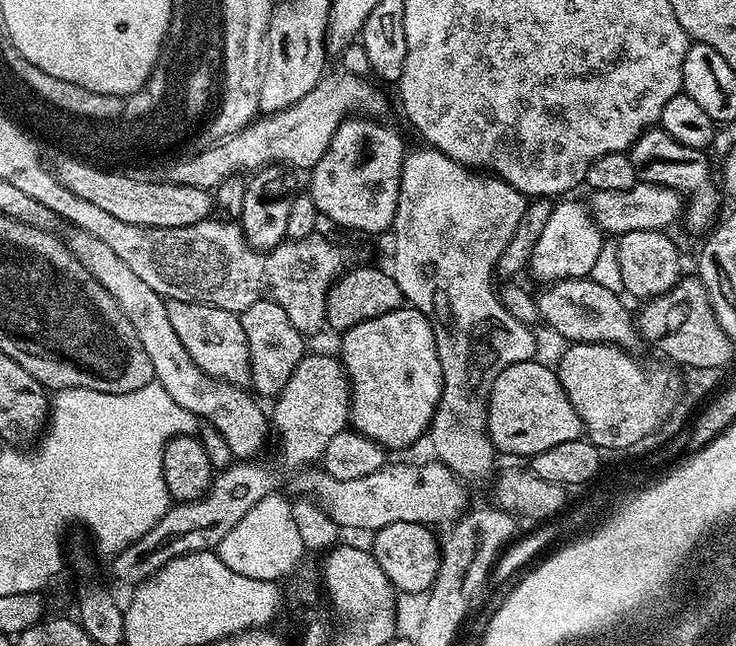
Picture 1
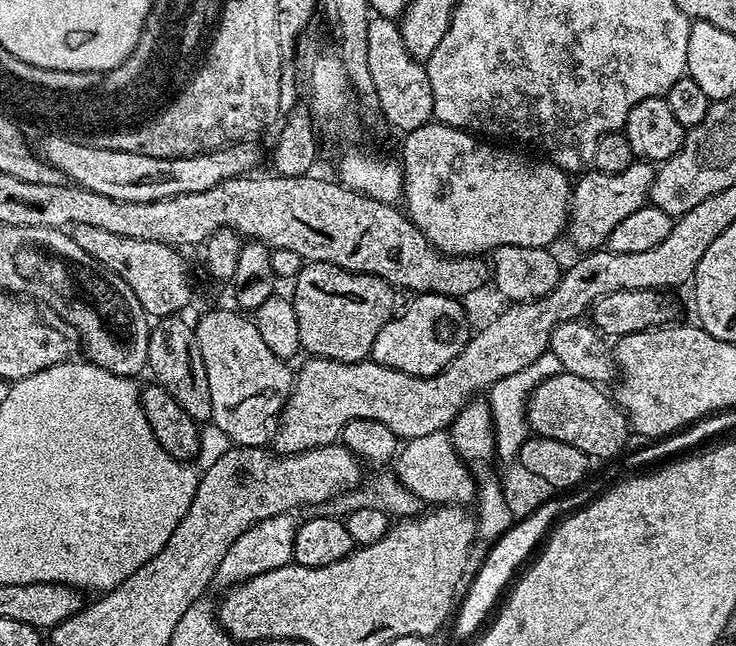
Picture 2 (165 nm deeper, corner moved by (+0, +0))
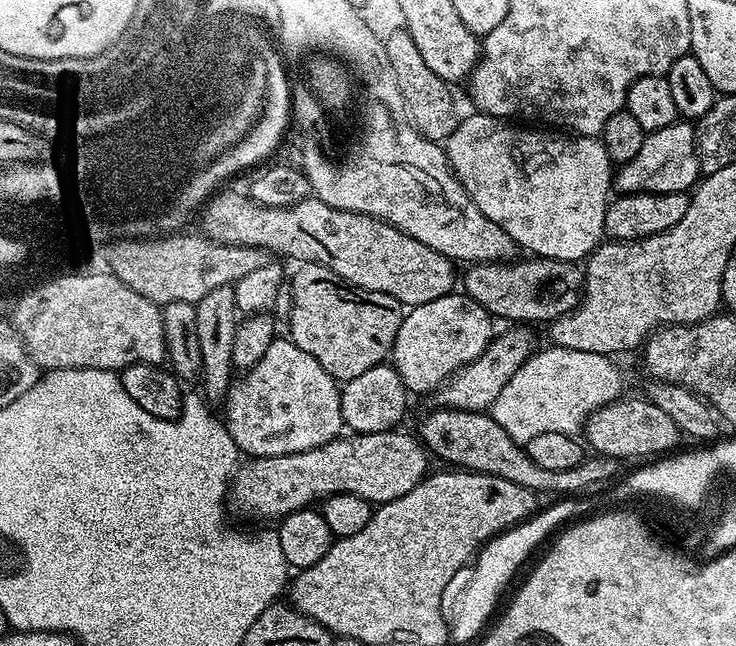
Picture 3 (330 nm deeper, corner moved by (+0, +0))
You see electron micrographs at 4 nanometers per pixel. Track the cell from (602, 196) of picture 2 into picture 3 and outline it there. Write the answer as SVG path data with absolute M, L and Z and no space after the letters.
M677 122L662 130L647 133L642 147L630 162L619 165L614 172L617 193L626 192L688 192L701 179L700 159L696 153L696 130L691 123Z

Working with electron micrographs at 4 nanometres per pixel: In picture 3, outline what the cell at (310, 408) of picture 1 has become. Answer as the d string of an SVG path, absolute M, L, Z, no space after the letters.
M508 326L504 333L493 335L492 340L466 366L462 366L453 376L448 377L434 393L435 403L441 408L457 408L458 410L470 410L471 412L482 412L491 409L493 402L502 396L502 386L514 378L514 374L527 362L534 351L532 345L531 327Z

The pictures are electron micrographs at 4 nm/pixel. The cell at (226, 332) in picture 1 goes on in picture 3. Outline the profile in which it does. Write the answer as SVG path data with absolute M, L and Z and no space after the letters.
M291 338L272 340L270 350L241 376L244 377L233 379L228 387L228 395L222 401L222 420L245 457L314 450L345 431L337 381Z

